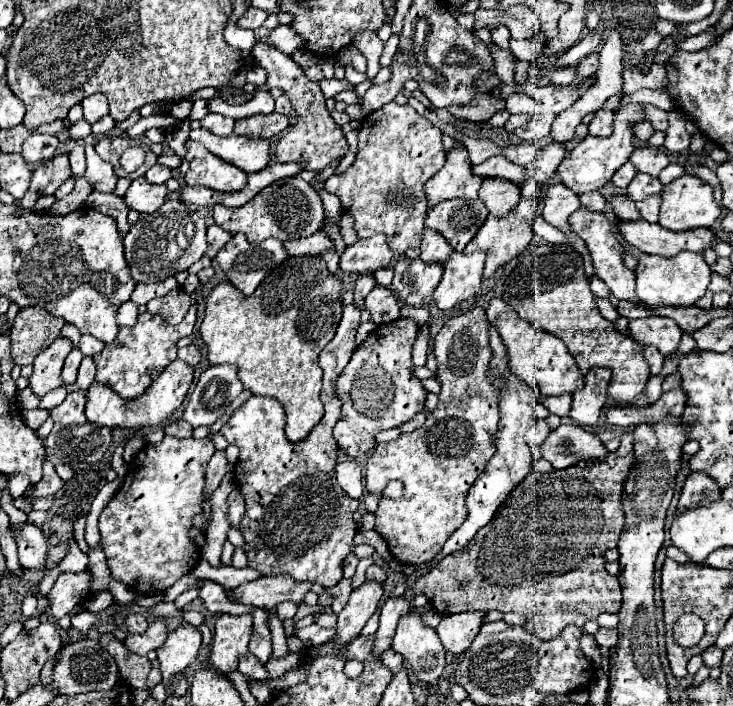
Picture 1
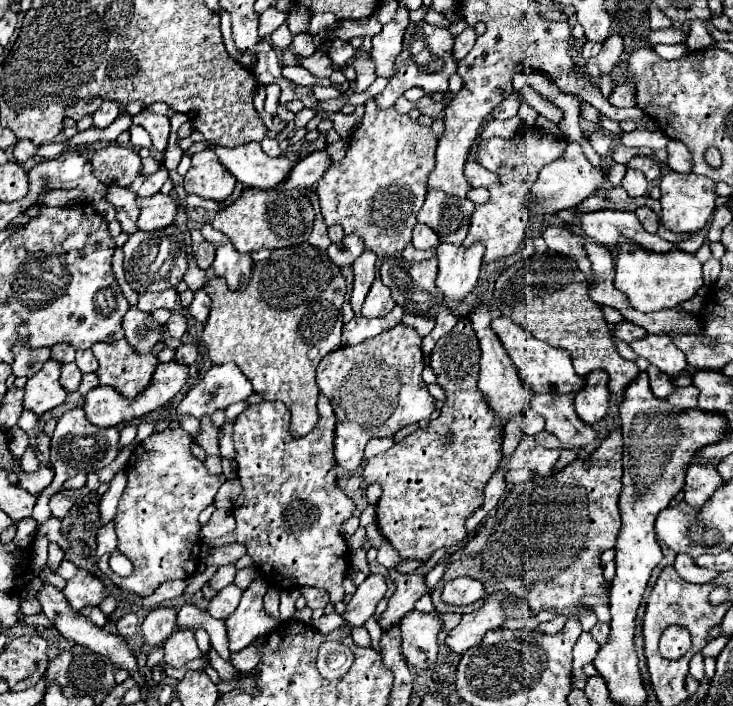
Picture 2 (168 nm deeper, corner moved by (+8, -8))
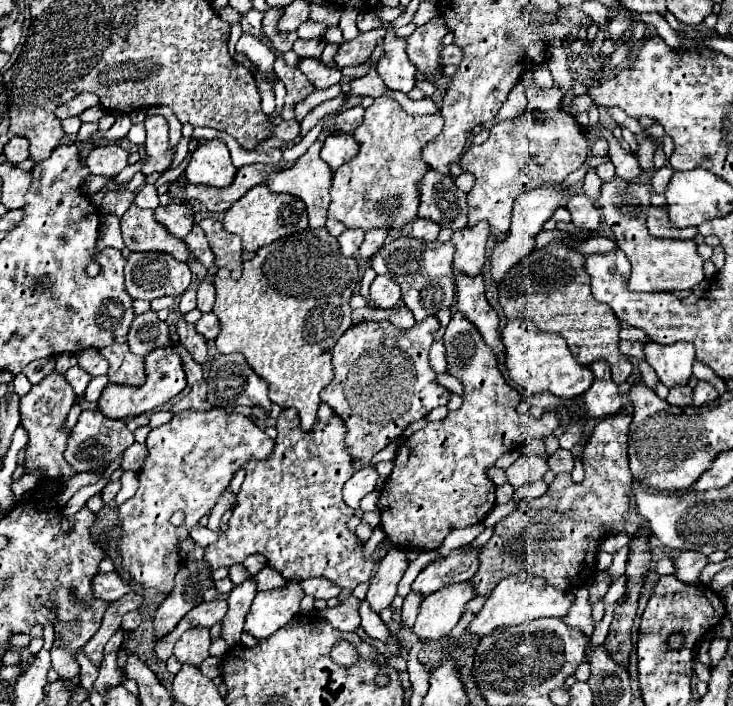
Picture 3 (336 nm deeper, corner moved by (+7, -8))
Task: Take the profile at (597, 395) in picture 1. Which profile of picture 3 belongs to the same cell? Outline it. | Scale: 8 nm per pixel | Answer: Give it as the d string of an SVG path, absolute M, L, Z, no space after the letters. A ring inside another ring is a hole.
M597 360L591 364L595 380L591 388L581 396L585 402L585 412L591 420L613 416L621 408L619 388L611 380L611 370L605 360Z

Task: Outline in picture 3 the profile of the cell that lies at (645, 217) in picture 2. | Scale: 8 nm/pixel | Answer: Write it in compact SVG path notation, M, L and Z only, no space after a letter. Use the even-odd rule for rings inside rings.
M649 206L647 210L647 228L655 238L693 238L697 234L697 228L685 228L685 232L673 228L667 214L657 206Z

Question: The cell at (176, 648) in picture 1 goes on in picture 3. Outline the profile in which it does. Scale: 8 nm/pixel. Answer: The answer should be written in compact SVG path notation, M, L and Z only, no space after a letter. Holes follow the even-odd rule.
M191 628L175 644L173 656L181 664L199 666L209 656L209 628Z

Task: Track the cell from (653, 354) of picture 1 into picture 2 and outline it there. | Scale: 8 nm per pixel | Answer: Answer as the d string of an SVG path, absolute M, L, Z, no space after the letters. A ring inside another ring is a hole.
M650 366L648 376L650 376L650 388L652 388L656 398L668 398L672 392L676 392L676 386L672 384L668 374L664 374L664 372L656 370L654 366Z

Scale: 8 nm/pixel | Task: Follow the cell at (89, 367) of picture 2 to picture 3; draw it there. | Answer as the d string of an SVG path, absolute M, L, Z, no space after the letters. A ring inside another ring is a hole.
M87 348L87 350L81 350L77 354L77 364L91 376L101 376L101 374L107 374L107 360L99 354L99 350L95 348Z

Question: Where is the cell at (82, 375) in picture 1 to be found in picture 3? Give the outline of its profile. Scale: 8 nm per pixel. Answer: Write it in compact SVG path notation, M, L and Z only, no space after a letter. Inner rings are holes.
M95 376L95 378L89 382L87 390L85 390L85 400L97 402L99 396L101 396L101 392L103 392L103 388L107 386L107 382L109 382L107 376Z

